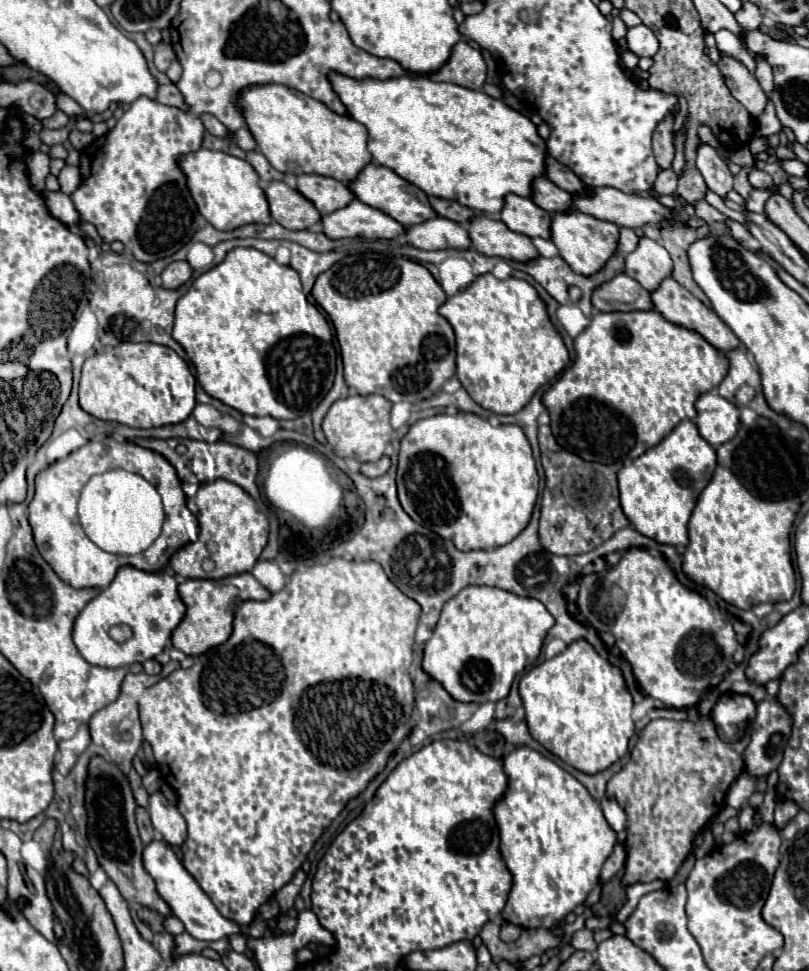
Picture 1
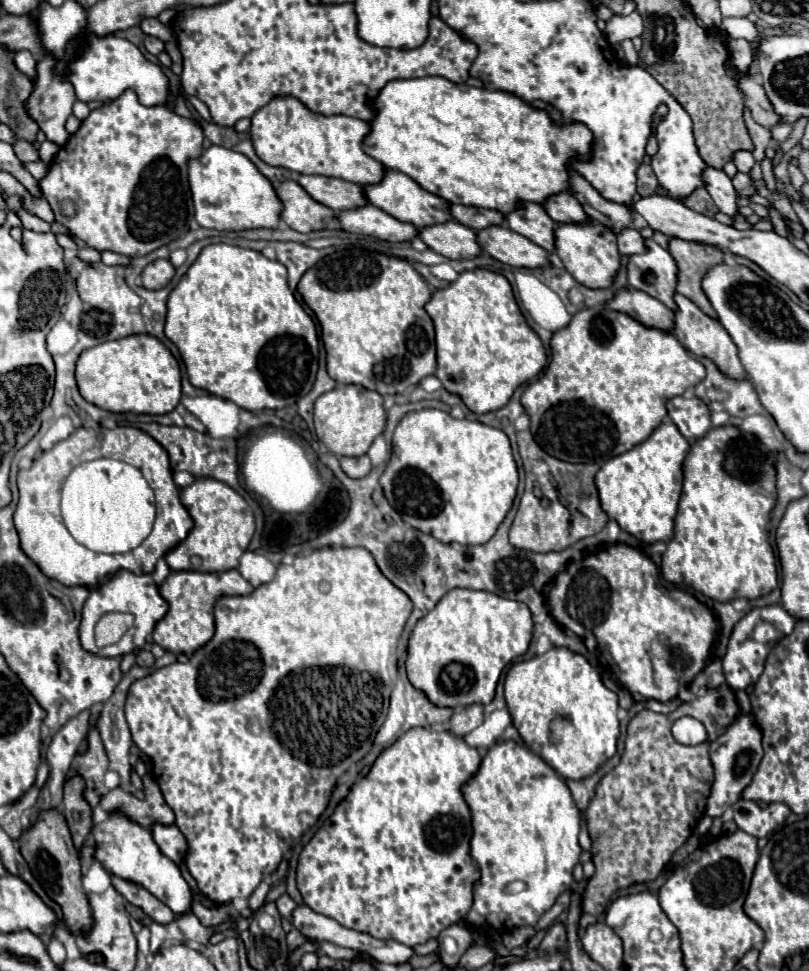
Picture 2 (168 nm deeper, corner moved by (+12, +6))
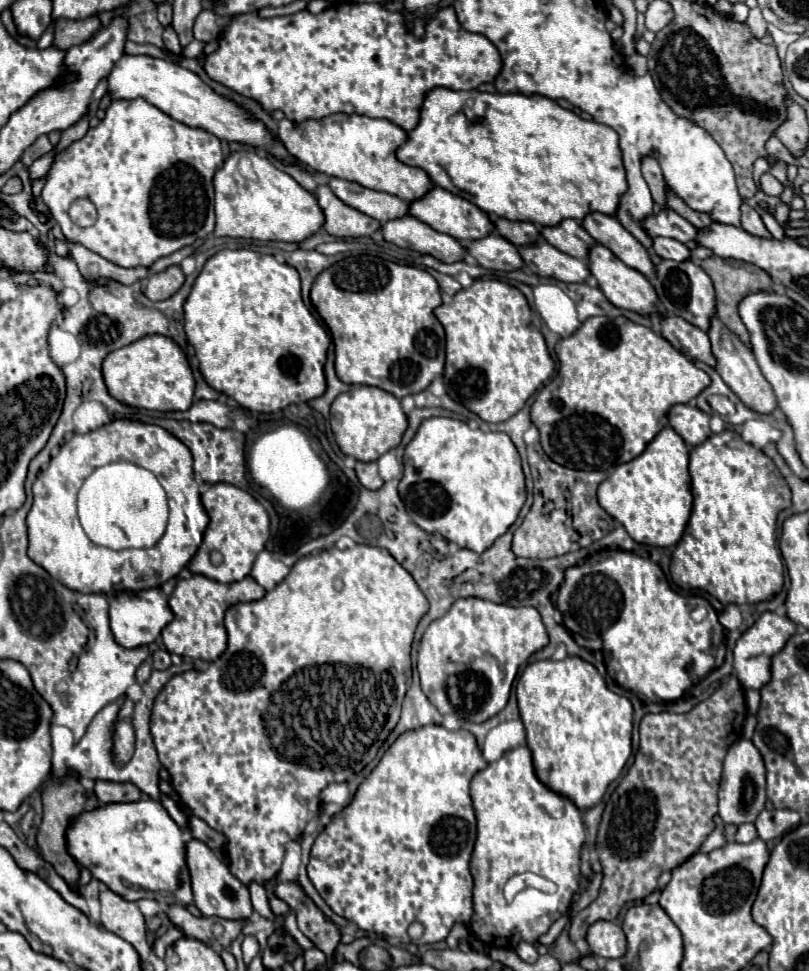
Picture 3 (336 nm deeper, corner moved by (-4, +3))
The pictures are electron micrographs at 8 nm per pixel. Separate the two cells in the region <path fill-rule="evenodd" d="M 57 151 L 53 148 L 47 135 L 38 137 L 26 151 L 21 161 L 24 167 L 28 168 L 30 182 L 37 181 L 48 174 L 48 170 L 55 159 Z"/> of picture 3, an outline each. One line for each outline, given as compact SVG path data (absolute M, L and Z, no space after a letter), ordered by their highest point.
M42 135L38 137L26 151L24 151L21 161L24 167L30 168L30 165L39 159L40 157L44 156L44 154L49 153L52 151L52 143L50 143L49 138L47 135Z
M52 148L52 151L36 159L36 161L30 165L30 168L28 168L30 182L37 181L37 179L41 179L41 177L45 177L45 175L48 174L48 170L51 168L56 154L57 151L55 151L55 148Z

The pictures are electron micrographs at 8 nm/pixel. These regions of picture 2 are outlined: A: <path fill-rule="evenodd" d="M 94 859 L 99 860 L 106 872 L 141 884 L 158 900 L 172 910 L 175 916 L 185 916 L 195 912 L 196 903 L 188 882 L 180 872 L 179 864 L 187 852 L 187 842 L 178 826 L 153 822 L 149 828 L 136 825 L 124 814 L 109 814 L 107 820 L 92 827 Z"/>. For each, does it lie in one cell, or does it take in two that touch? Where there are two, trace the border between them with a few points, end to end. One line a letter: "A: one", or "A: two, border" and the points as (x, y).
A: two, border (148, 829), (151, 831), (152, 839), (157, 847), (178, 865)

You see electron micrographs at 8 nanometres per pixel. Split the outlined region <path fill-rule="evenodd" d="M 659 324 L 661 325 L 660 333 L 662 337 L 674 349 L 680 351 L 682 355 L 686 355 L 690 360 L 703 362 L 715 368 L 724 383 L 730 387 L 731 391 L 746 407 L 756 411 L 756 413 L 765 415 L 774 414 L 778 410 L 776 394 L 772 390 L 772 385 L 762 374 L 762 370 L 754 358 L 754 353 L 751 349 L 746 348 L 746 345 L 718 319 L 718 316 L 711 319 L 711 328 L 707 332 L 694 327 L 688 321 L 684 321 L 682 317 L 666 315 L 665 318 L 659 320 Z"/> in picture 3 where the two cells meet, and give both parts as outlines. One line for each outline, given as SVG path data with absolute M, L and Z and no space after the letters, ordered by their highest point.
M665 316L659 320L660 333L668 343L682 355L696 362L703 362L715 368L716 359L712 354L711 341L702 329L694 327L682 317Z
M718 316L711 319L711 328L707 334L711 341L712 354L717 361L715 371L719 373L724 383L752 411L765 415L774 414L778 410L776 394L772 390L772 385L762 374L752 350L747 349L746 345L718 319Z

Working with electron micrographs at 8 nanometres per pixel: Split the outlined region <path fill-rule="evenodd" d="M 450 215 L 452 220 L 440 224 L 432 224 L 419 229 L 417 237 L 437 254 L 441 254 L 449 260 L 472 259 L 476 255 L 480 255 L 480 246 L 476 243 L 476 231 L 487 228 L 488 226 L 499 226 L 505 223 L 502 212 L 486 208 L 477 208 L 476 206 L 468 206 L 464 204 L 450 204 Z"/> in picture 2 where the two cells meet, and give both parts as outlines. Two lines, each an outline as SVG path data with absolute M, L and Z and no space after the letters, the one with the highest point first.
M450 204L450 215L454 220L472 228L472 230L482 230L488 226L499 226L505 223L502 212L486 208L477 208L476 206L468 206L464 204Z
M454 219L424 226L419 229L417 237L449 260L472 259L482 254L476 243L476 231Z

